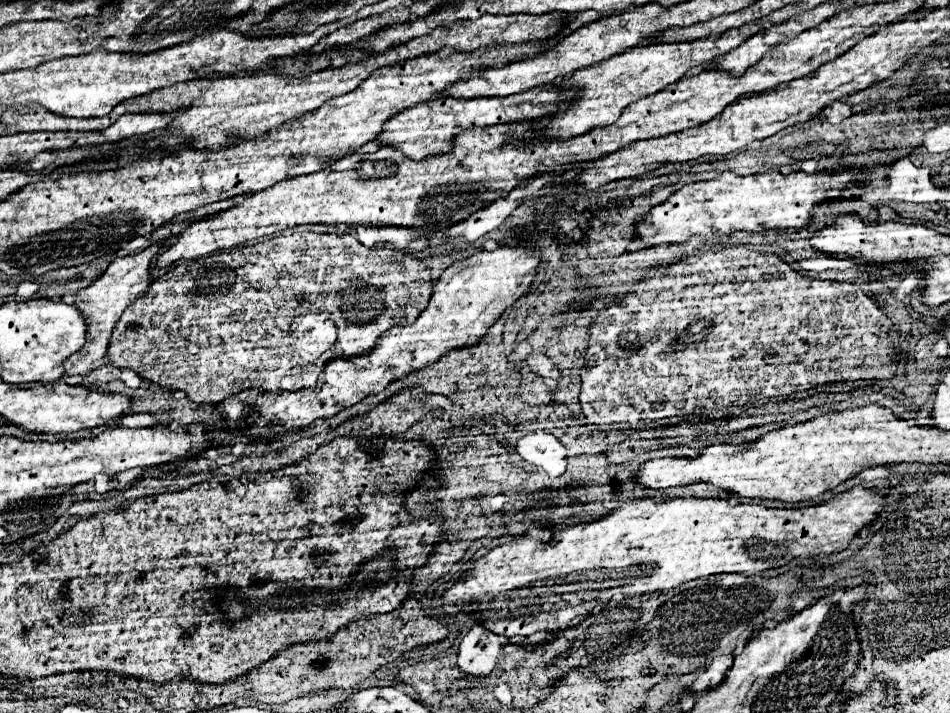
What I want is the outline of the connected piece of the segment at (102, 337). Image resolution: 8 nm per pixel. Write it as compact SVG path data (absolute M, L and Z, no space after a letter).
M152 244L148 246L144 252L140 254L132 254L132 256L122 256L110 262L108 270L88 288L82 288L76 294L76 308L82 312L86 324L88 324L88 332L86 332L86 344L74 352L68 360L64 360L64 372L66 376L84 376L88 372L92 372L100 360L106 356L108 352L108 344L110 344L110 336L112 336L112 328L116 326L116 322L120 320L122 312L138 298L142 296L148 286L150 286L150 260L158 254L160 244Z

